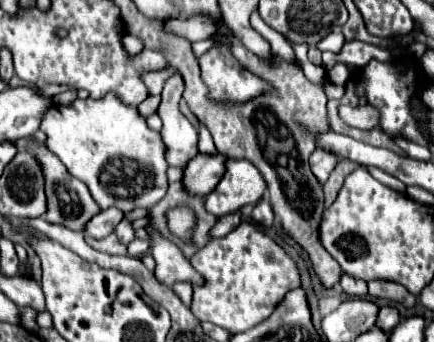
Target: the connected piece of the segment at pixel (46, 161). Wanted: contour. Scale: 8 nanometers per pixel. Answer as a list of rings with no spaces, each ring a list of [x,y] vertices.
[[[19,139],[17,147],[19,149],[33,149],[33,153],[37,153],[37,161],[41,161],[41,167],[45,167],[45,195],[47,195],[45,221],[59,223],[59,225],[69,227],[71,231],[83,233],[85,225],[89,223],[89,219],[101,211],[99,205],[93,201],[87,185],[83,181],[75,179],[65,169],[65,165],[61,165],[61,161],[57,161],[57,157],[53,157],[53,153],[49,153],[49,149],[45,149],[45,145],[35,143],[35,141],[27,141],[27,139]]]

